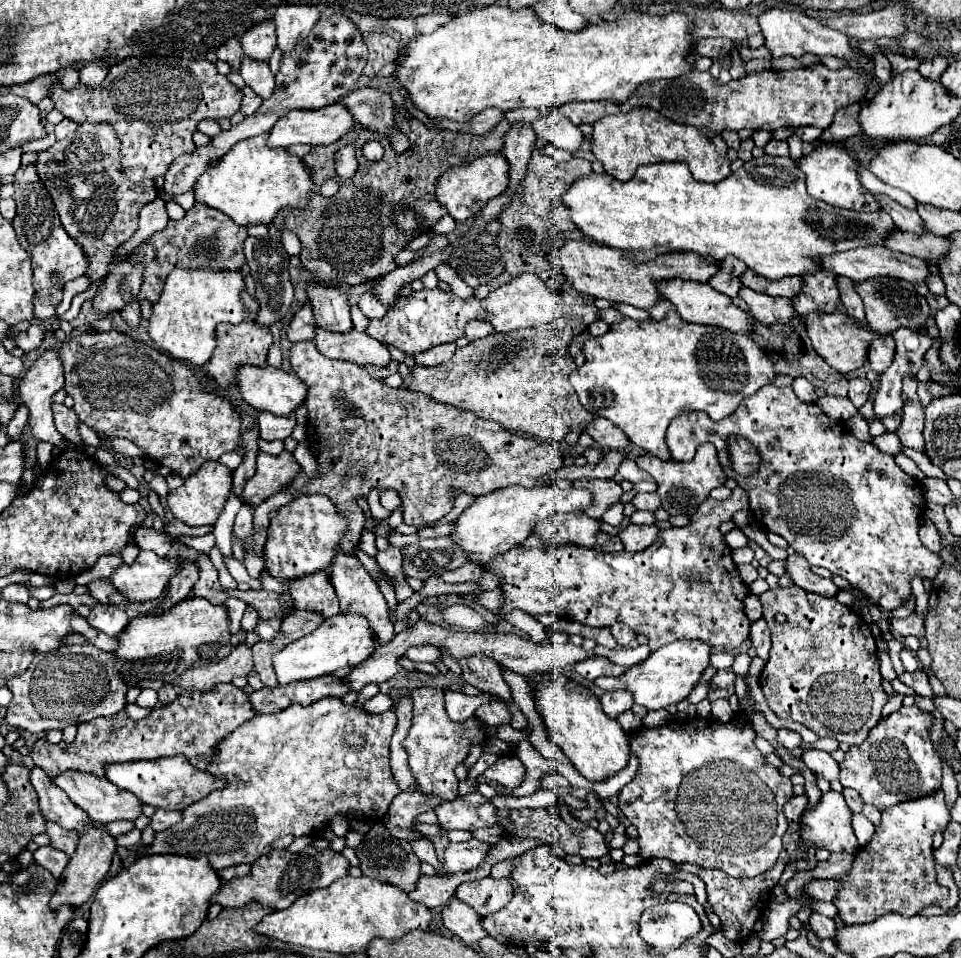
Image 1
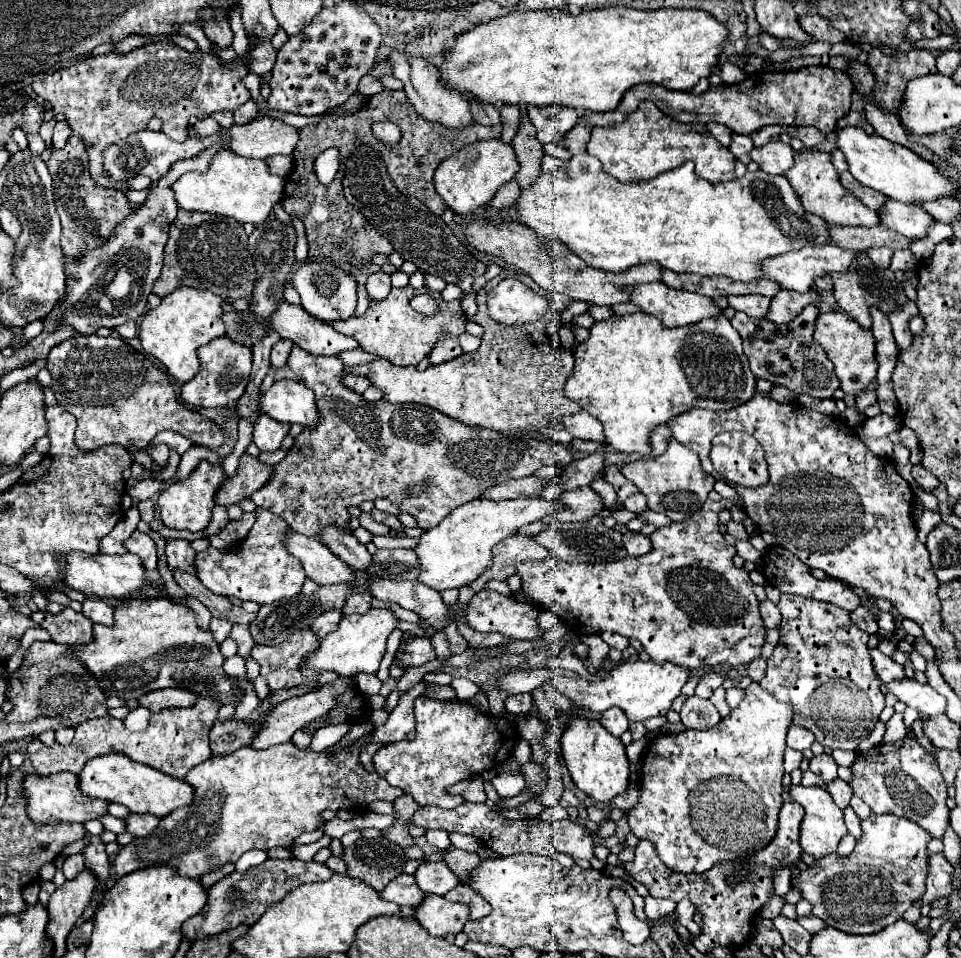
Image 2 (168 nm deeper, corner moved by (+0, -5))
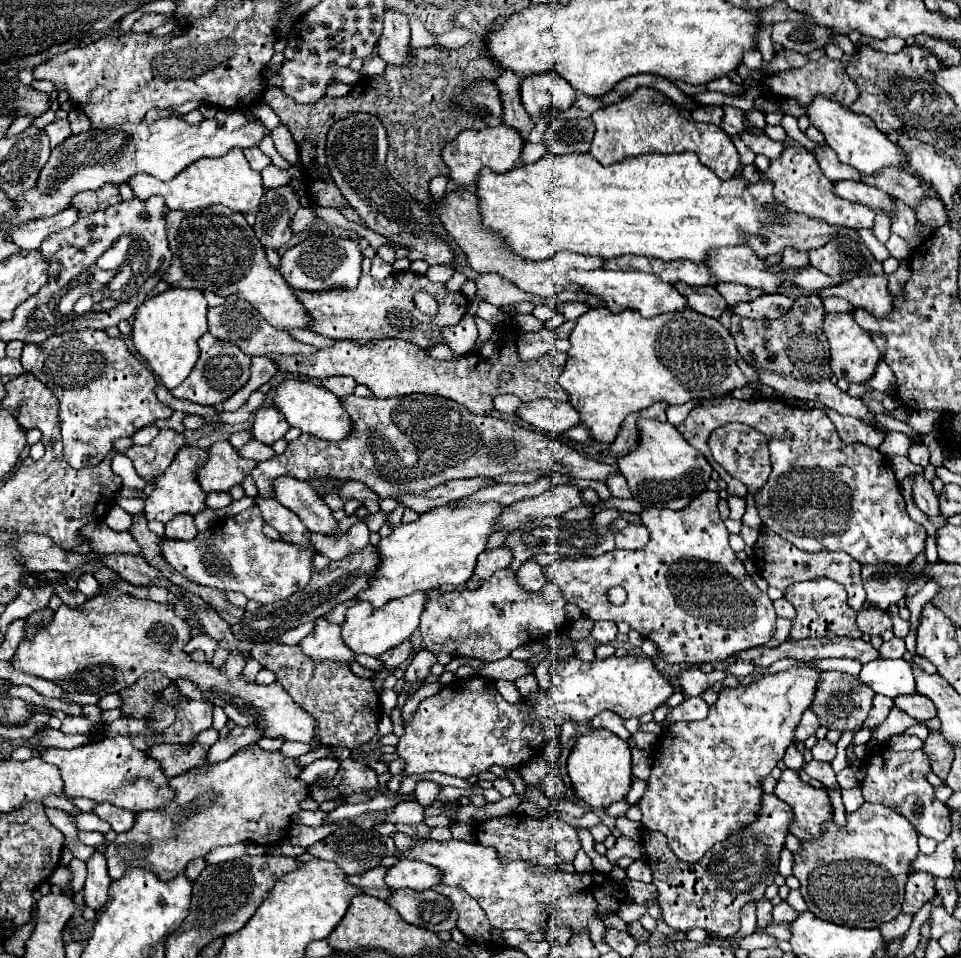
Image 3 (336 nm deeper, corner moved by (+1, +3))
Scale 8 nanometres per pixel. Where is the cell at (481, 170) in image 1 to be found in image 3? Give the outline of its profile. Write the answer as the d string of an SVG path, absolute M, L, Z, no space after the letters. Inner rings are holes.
M506 125L500 127L486 127L482 131L462 131L454 141L450 141L444 151L442 151L442 159L446 163L446 167L450 169L450 179L462 187L474 187L478 181L478 175L484 167L492 169L494 173L506 173L510 169L516 167L520 153L522 153L522 139L520 133L516 129L510 129Z

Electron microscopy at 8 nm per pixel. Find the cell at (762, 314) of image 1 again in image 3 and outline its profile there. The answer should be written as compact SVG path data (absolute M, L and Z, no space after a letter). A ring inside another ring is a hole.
M718 283L716 289L726 299L728 305L754 301L754 299L758 299L762 295L762 291L756 291L756 287L744 287L740 283Z

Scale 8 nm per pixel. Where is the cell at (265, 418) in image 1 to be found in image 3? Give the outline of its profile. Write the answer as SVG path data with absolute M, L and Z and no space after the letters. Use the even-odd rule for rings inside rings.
M260 407L254 415L254 425L252 425L252 435L260 443L272 445L274 441L282 439L284 433L290 429L286 419L276 411L274 407Z

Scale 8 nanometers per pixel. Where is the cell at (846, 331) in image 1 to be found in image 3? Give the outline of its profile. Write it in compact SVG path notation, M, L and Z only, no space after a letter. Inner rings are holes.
M826 313L824 335L830 343L830 367L838 379L846 379L848 383L866 383L874 375L880 351L872 343L870 333L854 321L852 313Z

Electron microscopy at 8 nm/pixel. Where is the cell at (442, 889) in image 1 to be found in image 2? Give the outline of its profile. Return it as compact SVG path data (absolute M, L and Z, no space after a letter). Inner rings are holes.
M397 875L397 879L393 879L393 883L389 883L383 891L379 891L379 895L385 901L393 901L397 905L409 905L415 907L423 901L423 897L427 893L423 893L417 885L415 885L415 877L413 875Z

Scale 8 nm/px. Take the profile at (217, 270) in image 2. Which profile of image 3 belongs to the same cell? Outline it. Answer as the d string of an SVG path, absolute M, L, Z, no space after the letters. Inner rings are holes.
M212 205L200 211L170 211L166 221L172 263L162 281L170 287L204 289L224 297L236 293L240 299L252 303L252 307L258 309L276 329L310 329L314 319L306 313L304 305L298 301L284 277L270 267L264 247L260 247L260 241L242 213L224 205Z

